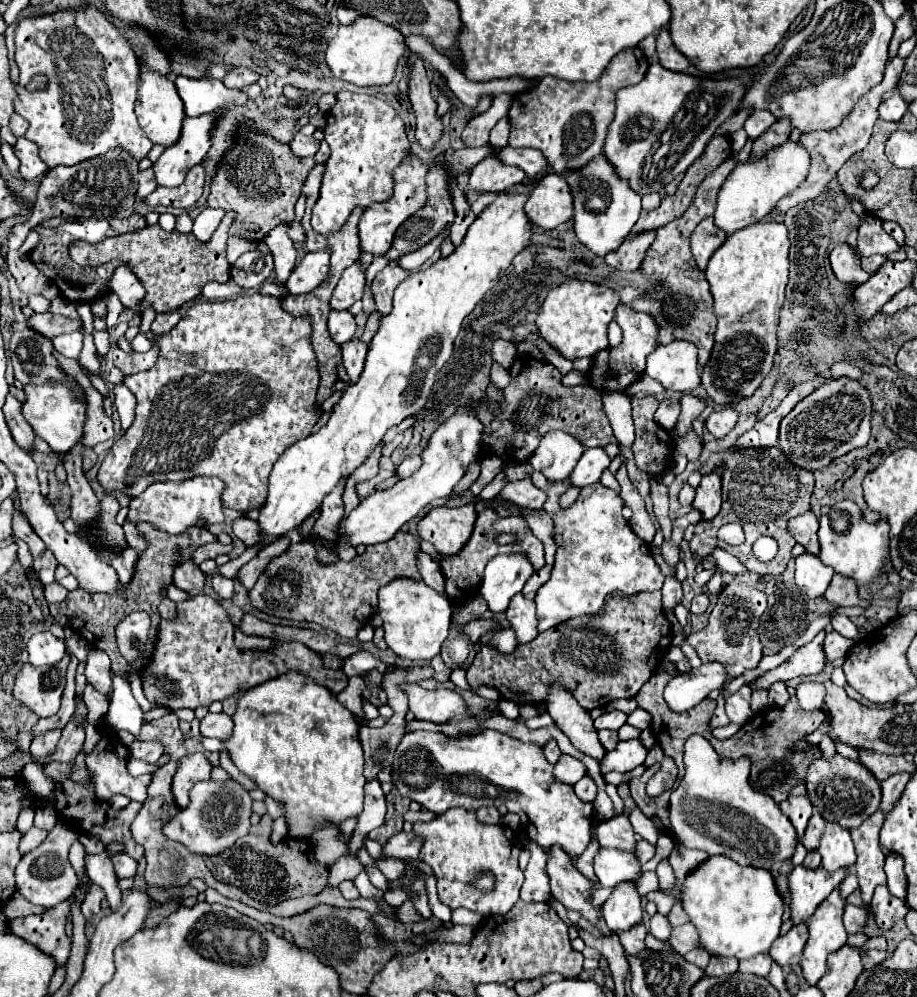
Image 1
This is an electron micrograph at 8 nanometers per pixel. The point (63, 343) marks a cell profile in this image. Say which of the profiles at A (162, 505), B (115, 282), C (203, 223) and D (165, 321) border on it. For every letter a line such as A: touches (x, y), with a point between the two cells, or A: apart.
A: apart
B: apart
C: apart
D: apart

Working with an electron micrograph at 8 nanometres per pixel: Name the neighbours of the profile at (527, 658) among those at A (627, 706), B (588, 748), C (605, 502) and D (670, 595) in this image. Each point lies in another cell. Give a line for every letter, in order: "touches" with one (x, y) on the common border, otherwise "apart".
A: touches (618, 699)
B: touches (569, 693)
C: touches (576, 617)
D: touches (661, 599)

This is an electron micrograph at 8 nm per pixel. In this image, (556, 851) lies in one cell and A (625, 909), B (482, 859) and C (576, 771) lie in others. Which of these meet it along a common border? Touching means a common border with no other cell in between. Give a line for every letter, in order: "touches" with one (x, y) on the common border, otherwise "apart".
A: touches (604, 921)
B: apart
C: apart

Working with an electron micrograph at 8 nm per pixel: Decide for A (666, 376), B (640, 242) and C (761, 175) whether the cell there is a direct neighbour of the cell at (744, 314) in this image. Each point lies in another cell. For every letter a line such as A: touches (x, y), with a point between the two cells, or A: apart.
A: touches (700, 377)
B: apart
C: touches (749, 225)

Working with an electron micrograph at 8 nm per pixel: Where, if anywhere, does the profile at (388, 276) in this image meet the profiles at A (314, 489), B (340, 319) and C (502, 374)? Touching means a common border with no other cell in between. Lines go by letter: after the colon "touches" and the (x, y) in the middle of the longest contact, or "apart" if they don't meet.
A: touches (393, 294)
B: apart
C: apart

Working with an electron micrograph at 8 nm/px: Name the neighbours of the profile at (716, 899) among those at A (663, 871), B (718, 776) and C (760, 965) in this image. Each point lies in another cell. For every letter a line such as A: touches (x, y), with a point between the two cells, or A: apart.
A: touches (669, 886)
B: touches (738, 863)
C: touches (753, 957)

